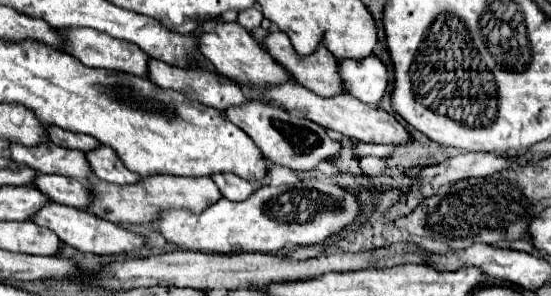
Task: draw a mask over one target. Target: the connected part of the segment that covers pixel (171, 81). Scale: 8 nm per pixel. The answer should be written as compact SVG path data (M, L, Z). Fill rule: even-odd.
M154 57L148 59L148 79L162 89L180 91L188 99L194 99L202 105L220 111L246 103L244 95L240 95L240 91L236 91L232 83L220 83L220 79L212 79L212 75L204 75L204 71L180 69Z

